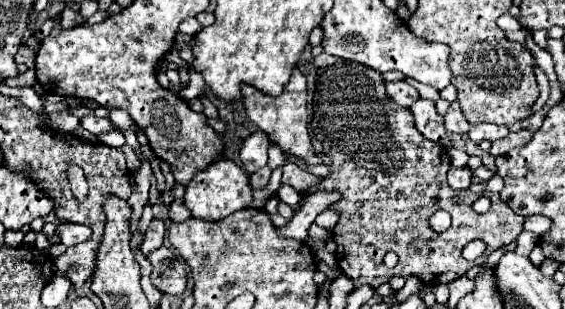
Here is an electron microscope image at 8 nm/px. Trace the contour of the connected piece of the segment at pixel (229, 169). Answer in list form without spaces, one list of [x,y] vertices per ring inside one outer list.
[[[219,159],[211,163],[207,169],[199,171],[187,185],[185,185],[185,205],[197,219],[205,221],[219,221],[233,211],[251,207],[251,187],[245,171],[237,167],[231,159]]]

